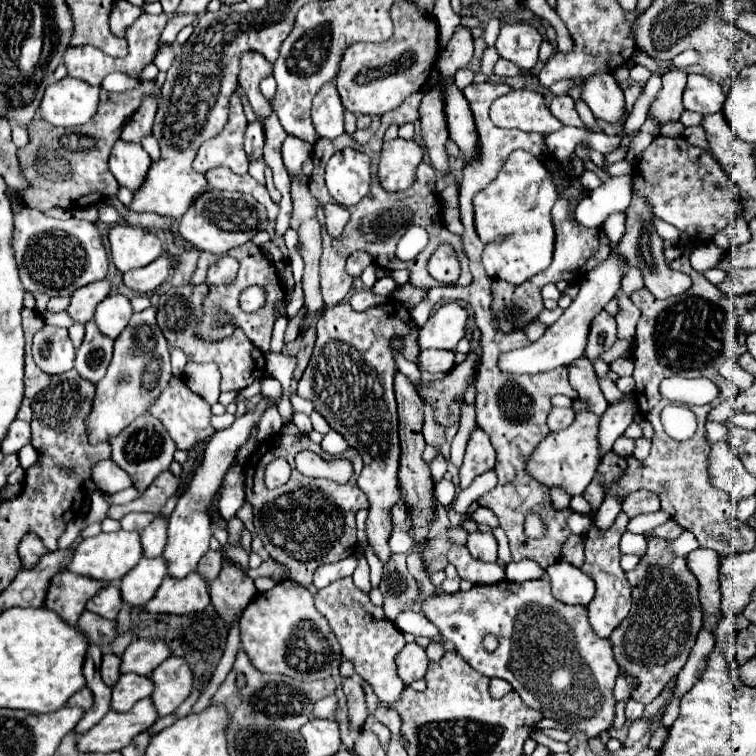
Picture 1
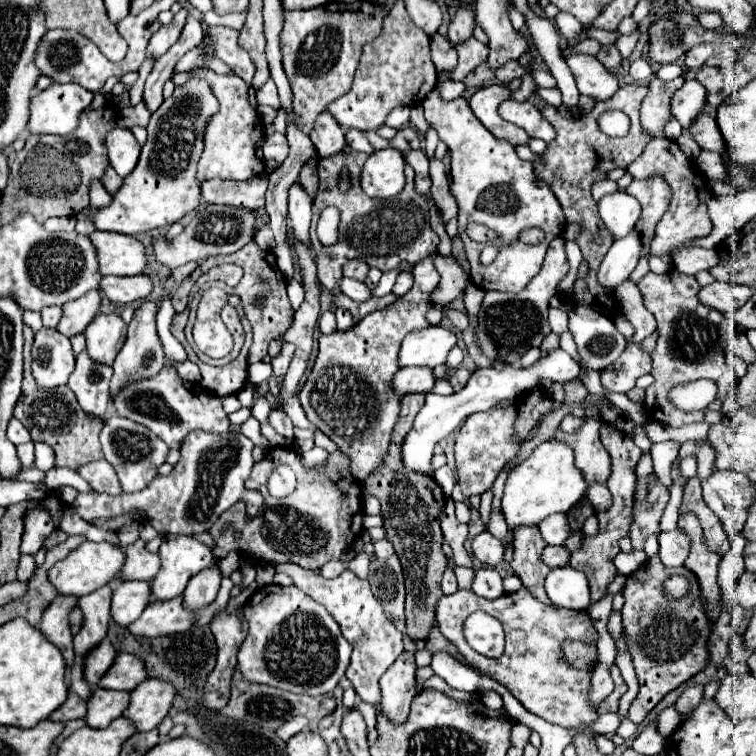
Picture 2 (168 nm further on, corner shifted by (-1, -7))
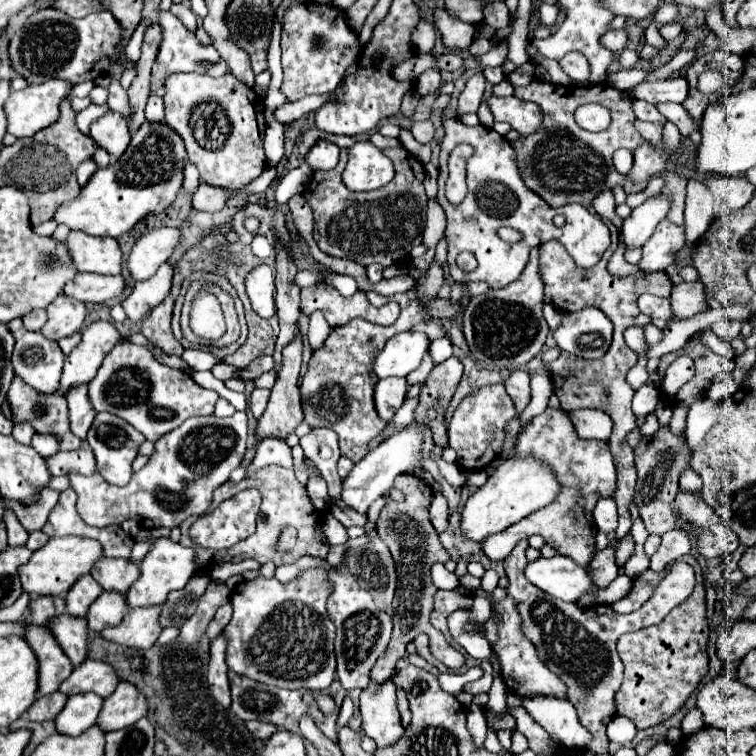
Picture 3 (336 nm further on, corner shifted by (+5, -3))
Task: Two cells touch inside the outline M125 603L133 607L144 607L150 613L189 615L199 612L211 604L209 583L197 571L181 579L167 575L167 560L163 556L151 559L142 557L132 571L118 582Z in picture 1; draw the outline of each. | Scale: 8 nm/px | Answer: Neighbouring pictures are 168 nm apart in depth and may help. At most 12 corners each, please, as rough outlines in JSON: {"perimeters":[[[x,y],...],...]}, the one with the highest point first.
{"perimeters":[[[163,556],[142,557],[118,582],[125,603],[144,607],[167,578]],[[197,571],[167,575],[144,609],[189,615],[211,604]]]}

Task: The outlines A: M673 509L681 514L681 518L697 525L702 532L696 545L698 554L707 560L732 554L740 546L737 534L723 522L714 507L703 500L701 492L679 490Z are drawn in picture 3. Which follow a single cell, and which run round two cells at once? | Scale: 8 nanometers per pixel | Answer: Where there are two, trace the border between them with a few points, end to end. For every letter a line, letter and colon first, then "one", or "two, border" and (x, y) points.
A: one

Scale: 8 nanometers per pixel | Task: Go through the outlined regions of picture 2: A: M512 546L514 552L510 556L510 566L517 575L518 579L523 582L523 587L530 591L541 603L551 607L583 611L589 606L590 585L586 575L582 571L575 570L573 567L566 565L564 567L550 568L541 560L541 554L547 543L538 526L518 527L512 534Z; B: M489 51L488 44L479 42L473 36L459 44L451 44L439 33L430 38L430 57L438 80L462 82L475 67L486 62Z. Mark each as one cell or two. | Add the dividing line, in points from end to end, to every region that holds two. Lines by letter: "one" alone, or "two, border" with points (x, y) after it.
A: two, border (550, 568), (544, 578), (543, 588), (547, 597), (556, 606)
B: two, border (452, 44), (457, 60), (448, 73), (450, 79)

